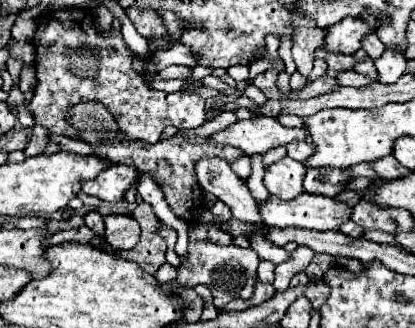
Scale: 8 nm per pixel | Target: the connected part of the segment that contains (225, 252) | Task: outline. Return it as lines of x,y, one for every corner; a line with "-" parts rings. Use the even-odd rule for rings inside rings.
242,239
242,243
237,246
239,247
236,247
236,245
220,247
220,245
210,243
210,241
190,243
188,259
184,259
182,265
178,267
178,277
172,283
164,283
162,287
166,291
174,293
178,289
178,285
196,287
202,281
222,281
222,307
232,299
250,299
250,295
254,293
257,274
260,282
273,283
275,265
269,261
259,262
258,255
252,249
242,249
250,248
248,239

